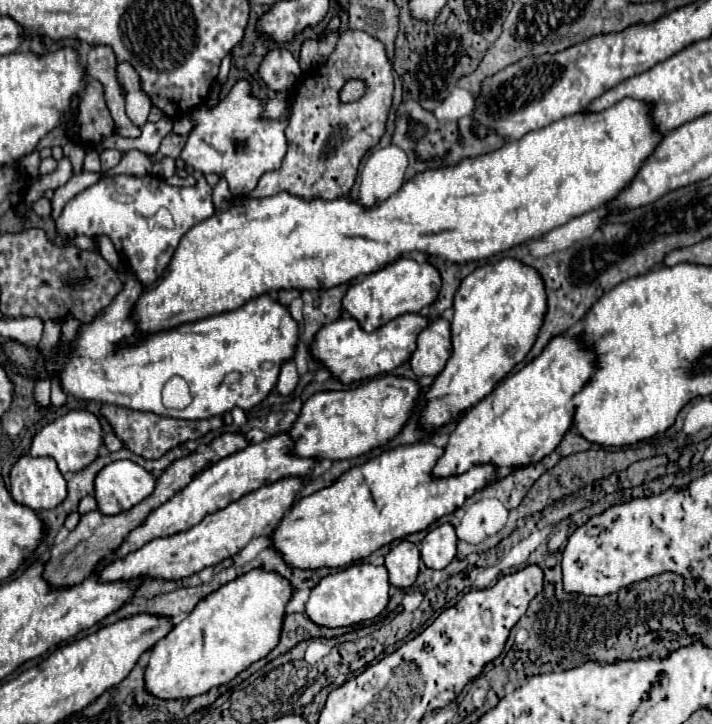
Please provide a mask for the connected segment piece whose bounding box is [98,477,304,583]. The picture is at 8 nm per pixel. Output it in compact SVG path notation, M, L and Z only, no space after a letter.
M282 479L278 483L266 485L240 501L230 503L228 507L210 513L204 517L202 523L190 527L188 531L180 531L168 537L158 537L146 543L144 547L136 549L134 553L128 553L124 559L114 559L112 563L104 565L98 571L98 581L100 583L112 583L112 581L134 581L142 577L154 577L154 579L184 579L190 577L204 567L218 565L230 557L234 557L238 551L242 551L252 539L260 535L268 535L276 529L284 513L292 507L294 495L298 489L304 487L302 479Z

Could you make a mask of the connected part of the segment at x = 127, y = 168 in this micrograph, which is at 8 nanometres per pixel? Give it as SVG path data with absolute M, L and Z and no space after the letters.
M128 151L122 155L122 161L114 167L114 169L108 169L102 177L112 177L112 175L120 175L120 173L130 173L130 175L136 175L136 177L144 177L152 171L152 161L142 153L142 151Z

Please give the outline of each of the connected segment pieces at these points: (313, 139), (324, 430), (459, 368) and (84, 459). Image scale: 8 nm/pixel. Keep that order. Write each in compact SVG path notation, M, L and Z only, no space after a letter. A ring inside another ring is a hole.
M344 31L338 39L334 53L327 61L304 74L295 83L296 103L292 107L290 123L286 129L288 151L282 167L260 177L256 189L248 193L248 199L270 197L280 191L302 199L340 199L346 197L354 185L362 155L374 147L386 129L388 109L394 93L392 67L386 57L384 45L374 41L364 31ZM348 79L362 79L366 93L354 103L340 101L340 87ZM340 137L338 147L330 151L326 141Z
M384 375L368 383L356 385L356 389L344 391L320 391L312 395L290 431L294 439L294 455L312 459L350 459L360 457L376 447L392 441L406 425L414 411L422 385L410 377Z
M504 257L496 263L476 267L464 277L454 295L452 357L426 393L428 403L420 425L432 431L484 399L532 349L544 321L544 311L544 279L540 279L534 267L520 263L520 259Z
M70 411L64 417L58 417L56 421L48 423L32 441L30 455L32 457L52 457L58 463L58 469L62 473L68 471L80 471L88 467L100 453L102 447L102 425L100 419L90 411Z

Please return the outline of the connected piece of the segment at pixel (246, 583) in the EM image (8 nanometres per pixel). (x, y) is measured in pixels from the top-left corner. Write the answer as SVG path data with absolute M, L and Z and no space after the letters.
M256 567L240 575L240 579L222 585L220 589L198 601L194 611L178 625L174 625L172 631L152 647L152 655L148 659L144 675L148 691L160 699L190 699L210 691L212 687L220 687L232 681L240 671L248 669L254 661L266 657L278 645L284 609L292 593L292 583L288 583L288 579L276 575L276 571L264 571L262 567Z

